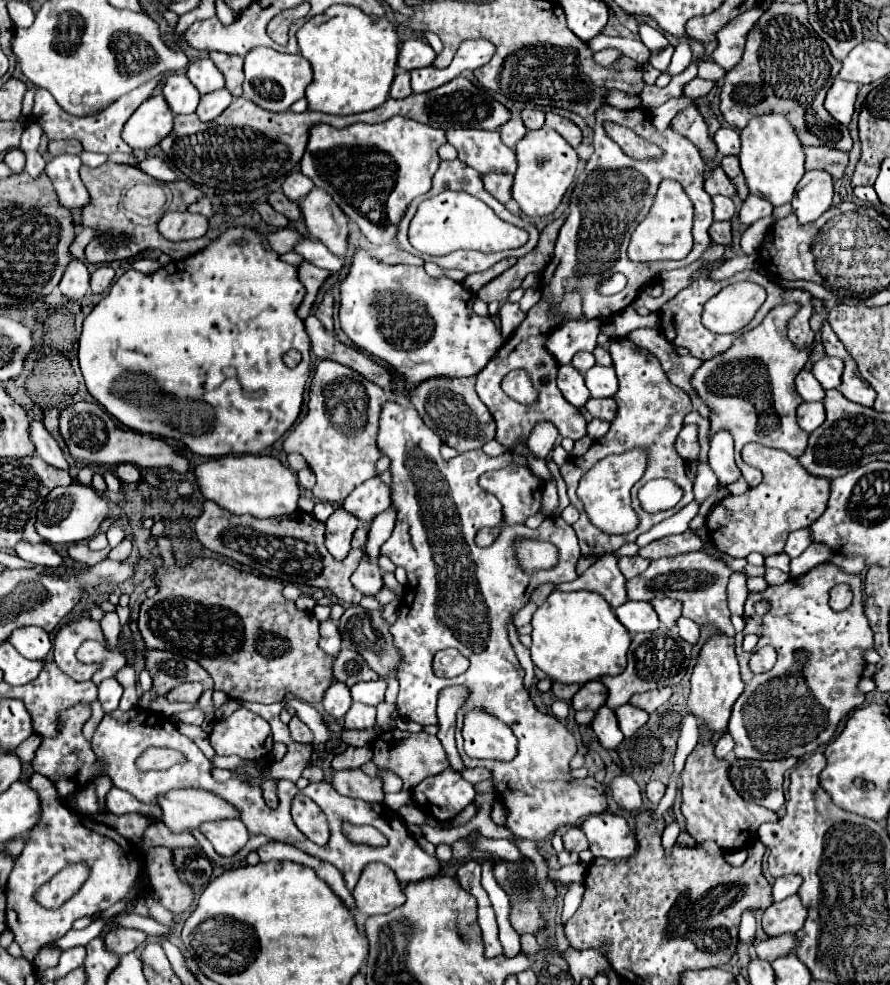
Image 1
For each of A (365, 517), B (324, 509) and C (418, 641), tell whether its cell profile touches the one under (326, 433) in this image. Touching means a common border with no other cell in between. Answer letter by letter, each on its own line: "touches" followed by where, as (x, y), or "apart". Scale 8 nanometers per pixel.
A: touches (356, 487)
B: touches (326, 500)
C: touches (377, 427)

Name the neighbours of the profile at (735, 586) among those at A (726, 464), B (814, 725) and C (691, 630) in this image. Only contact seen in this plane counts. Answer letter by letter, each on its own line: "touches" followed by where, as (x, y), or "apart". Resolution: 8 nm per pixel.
A: apart
B: touches (744, 604)
C: apart

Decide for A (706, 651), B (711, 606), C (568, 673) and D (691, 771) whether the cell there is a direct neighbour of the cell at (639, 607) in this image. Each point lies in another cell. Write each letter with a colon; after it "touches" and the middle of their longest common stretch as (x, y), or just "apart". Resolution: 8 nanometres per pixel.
A: apart
B: touches (639, 600)
C: touches (622, 623)
D: apart

